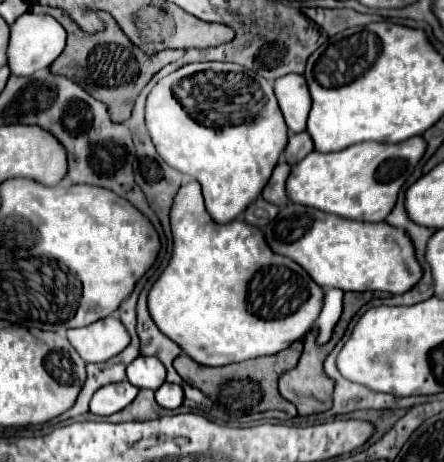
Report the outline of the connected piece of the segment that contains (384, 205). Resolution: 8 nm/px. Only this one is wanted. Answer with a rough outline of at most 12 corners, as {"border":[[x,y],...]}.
{"border":[[423,137],[311,151],[287,199],[385,221]]}

